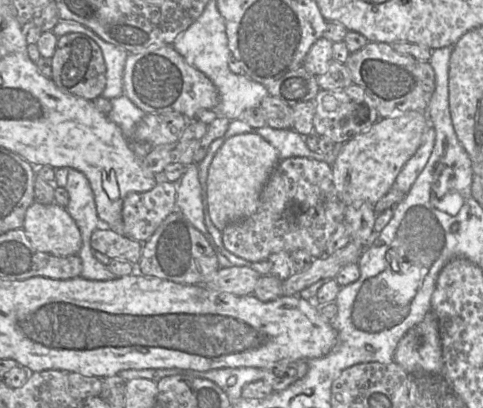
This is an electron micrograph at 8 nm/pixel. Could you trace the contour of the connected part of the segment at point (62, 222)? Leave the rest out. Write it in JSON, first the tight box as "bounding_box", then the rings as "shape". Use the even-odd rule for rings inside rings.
{"bounding_box":[22,202,82,256],"shape":[[[33,202],[26,210],[22,229],[36,250],[54,256],[77,255],[82,246],[81,234],[75,221],[66,208],[55,202],[49,205]]]}

